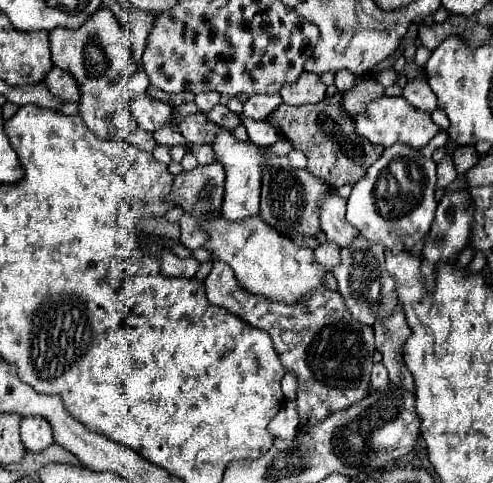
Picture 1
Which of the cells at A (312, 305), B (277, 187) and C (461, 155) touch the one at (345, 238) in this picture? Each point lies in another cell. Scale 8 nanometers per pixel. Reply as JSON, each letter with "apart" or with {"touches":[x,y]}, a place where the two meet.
{"A":"apart","B":{"touches":[318,209]},"C":"apart"}

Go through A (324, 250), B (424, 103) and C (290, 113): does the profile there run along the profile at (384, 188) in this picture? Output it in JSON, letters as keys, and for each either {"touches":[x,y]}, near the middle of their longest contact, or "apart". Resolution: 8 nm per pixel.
{"A":"apart","B":"apart","C":{"touches":[369,166]}}

